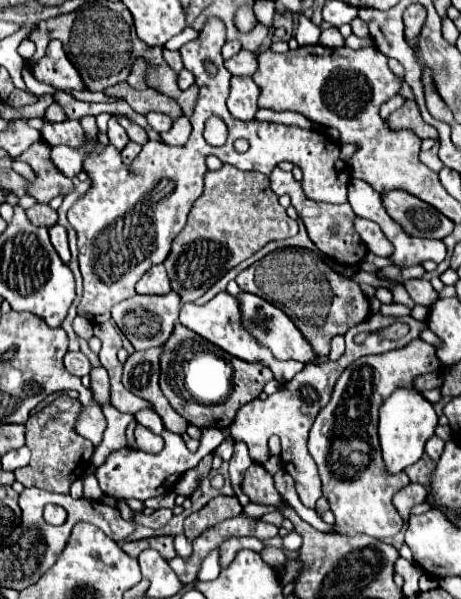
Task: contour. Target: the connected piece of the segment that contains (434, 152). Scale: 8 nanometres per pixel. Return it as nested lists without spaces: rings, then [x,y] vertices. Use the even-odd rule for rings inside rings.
[[[437,139],[436,144],[432,147],[432,149],[422,153],[420,152],[420,160],[431,170],[436,173],[443,168],[443,163],[439,160],[438,157],[438,149],[439,149],[439,141]]]

